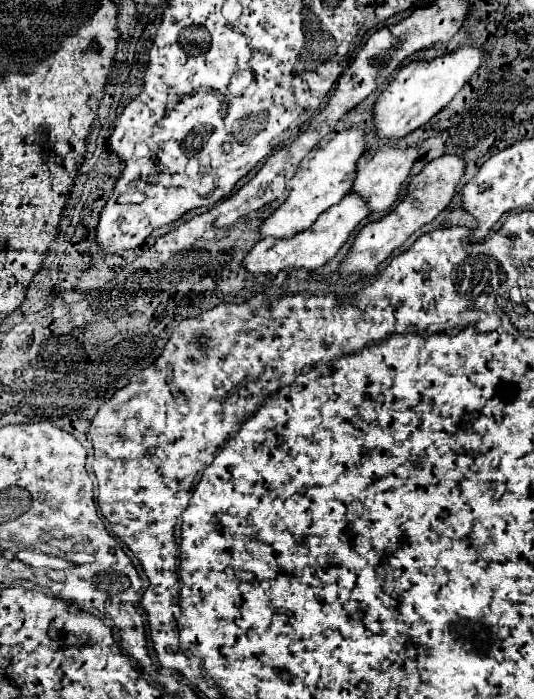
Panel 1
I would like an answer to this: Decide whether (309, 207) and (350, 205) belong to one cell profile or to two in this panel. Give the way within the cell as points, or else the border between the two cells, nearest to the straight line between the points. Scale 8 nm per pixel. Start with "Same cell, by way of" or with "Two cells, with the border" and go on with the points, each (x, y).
Two cells, with the border (260, 239), (289, 239), (303, 230), (311, 229), (315, 220), (325, 210), (335, 206), (335, 204), (339, 204), (348, 193), (351, 193)

